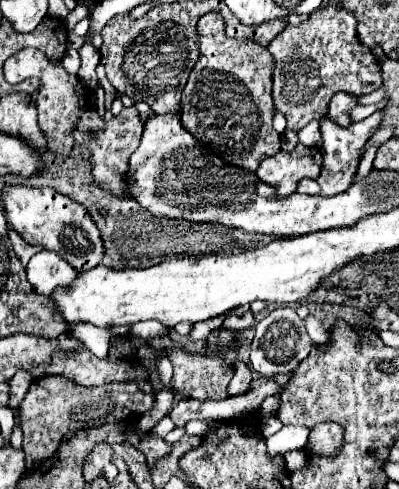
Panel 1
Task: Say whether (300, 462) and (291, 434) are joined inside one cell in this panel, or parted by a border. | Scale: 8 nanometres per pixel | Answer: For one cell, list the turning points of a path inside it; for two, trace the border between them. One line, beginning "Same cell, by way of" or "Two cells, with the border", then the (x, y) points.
Two cells, with the border (285, 454), (288, 453), (288, 451), (304, 450)

